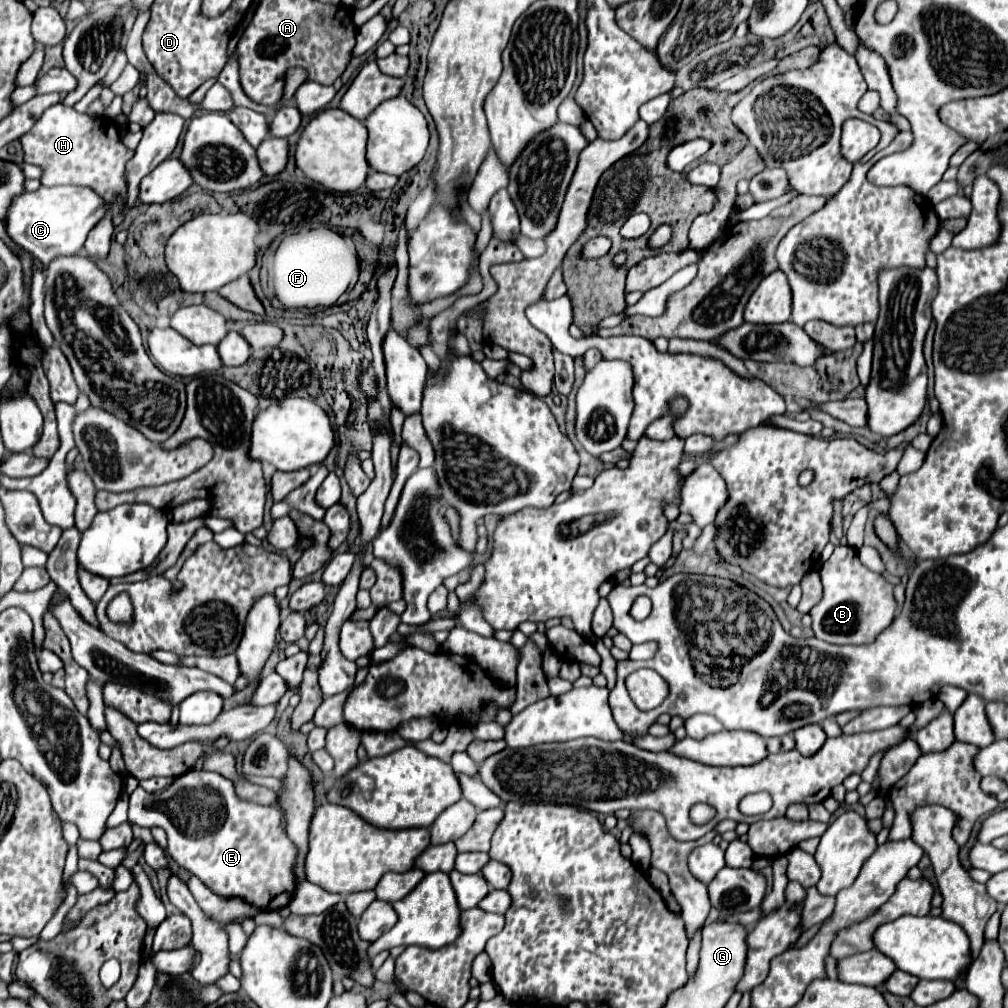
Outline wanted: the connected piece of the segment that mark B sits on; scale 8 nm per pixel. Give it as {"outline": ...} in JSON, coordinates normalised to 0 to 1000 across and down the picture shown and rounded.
{"outline":[[[830,541],[826,551],[814,561],[816,594],[803,610],[807,612],[807,626],[811,634],[828,640],[862,640],[888,614],[886,580],[874,570],[854,561],[850,547],[842,541]]]}

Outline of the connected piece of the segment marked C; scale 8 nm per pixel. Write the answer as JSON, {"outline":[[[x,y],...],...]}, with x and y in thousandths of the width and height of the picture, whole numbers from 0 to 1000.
{"outline":[[[39,186],[33,191],[25,189],[13,197],[5,213],[5,225],[9,235],[39,257],[47,269],[57,253],[72,253],[82,245],[86,231],[96,223],[102,211],[102,197],[88,186]]]}

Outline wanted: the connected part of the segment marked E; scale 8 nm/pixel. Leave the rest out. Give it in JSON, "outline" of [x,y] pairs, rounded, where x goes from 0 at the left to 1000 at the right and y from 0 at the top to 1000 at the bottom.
{"outline":[[[188,765],[176,771],[162,787],[146,787],[142,781],[136,781],[128,793],[128,813],[146,822],[164,822],[168,834],[166,846],[172,850],[172,854],[188,866],[195,868],[217,890],[235,890],[259,904],[275,904],[285,900],[293,886],[295,840],[285,830],[279,805],[269,799],[237,793],[233,789],[231,777],[217,767]]]}

